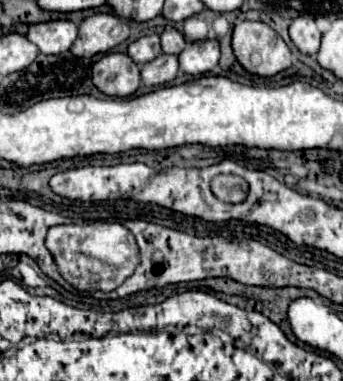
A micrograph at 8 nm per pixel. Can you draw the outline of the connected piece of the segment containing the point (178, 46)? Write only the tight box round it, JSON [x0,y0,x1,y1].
[160,27,186,55]

